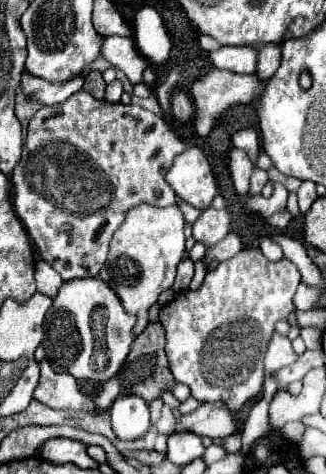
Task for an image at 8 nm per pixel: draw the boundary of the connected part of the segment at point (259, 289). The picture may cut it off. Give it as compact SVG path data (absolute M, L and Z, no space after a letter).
M250 247L250 249L242 249L238 255L234 255L232 259L226 259L222 261L216 269L210 269L200 285L200 289L196 291L186 291L182 295L176 295L172 303L164 305L160 309L160 321L166 329L166 355L170 359L170 369L172 369L172 375L176 377L176 381L184 383L190 387L192 391L192 397L196 397L198 401L222 401L226 403L230 409L240 409L248 399L256 397L260 391L262 391L262 383L264 383L264 355L266 355L266 349L268 349L268 343L270 343L270 337L274 335L274 325L282 319L288 319L288 315L294 311L294 305L292 305L292 297L296 293L300 285L300 273L296 269L296 265L290 261L290 259L280 259L280 261L268 261L262 253L260 247Z

